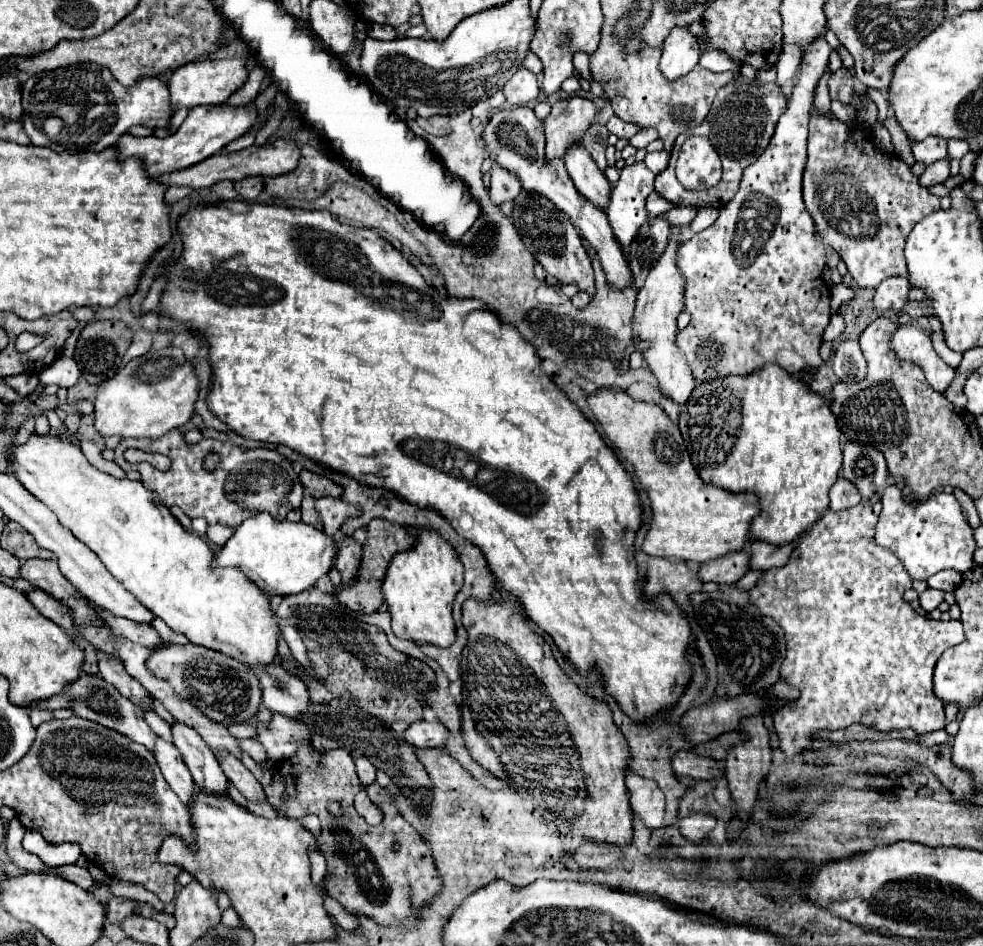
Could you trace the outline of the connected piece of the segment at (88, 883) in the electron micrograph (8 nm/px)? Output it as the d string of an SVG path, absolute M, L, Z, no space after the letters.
M63 865L63 867L55 867L59 871L61 877L73 881L75 885L83 887L83 889L91 889L97 881L91 877L91 873L85 867L77 867L77 865Z

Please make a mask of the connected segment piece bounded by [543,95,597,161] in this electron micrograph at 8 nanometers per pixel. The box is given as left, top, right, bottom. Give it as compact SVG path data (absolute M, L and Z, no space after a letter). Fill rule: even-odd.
M571 97L563 105L557 101L551 105L549 117L543 121L547 137L547 159L563 157L567 147L581 139L585 129L597 119L597 107L585 97Z

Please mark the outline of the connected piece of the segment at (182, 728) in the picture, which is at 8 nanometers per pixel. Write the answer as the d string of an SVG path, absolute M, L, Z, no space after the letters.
M175 723L171 731L173 731L173 743L179 749L185 765L189 767L197 787L201 787L207 793L227 797L229 781L215 753L211 753L211 749L203 743L203 739L191 727L183 723Z

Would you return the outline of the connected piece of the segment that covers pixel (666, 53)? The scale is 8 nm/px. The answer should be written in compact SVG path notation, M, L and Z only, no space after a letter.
M675 27L663 41L661 71L667 79L679 79L699 63L699 43L689 27Z

